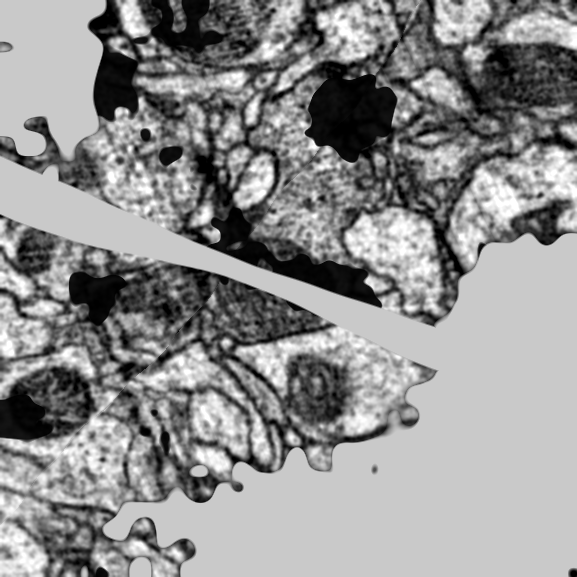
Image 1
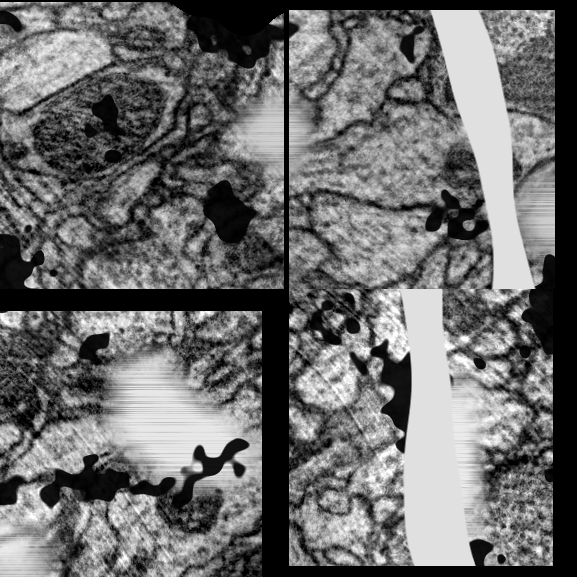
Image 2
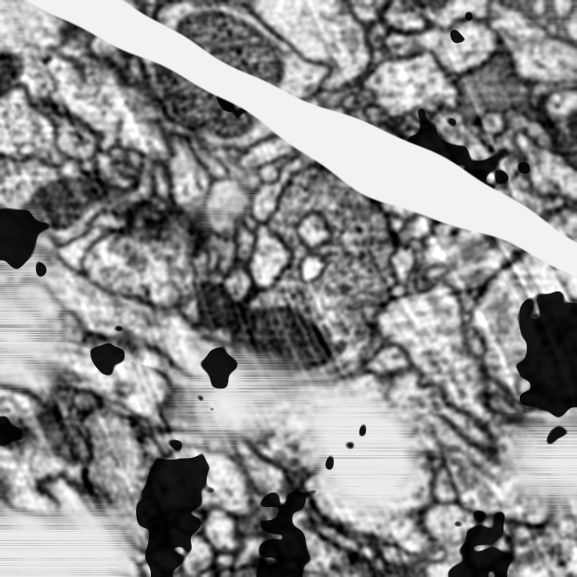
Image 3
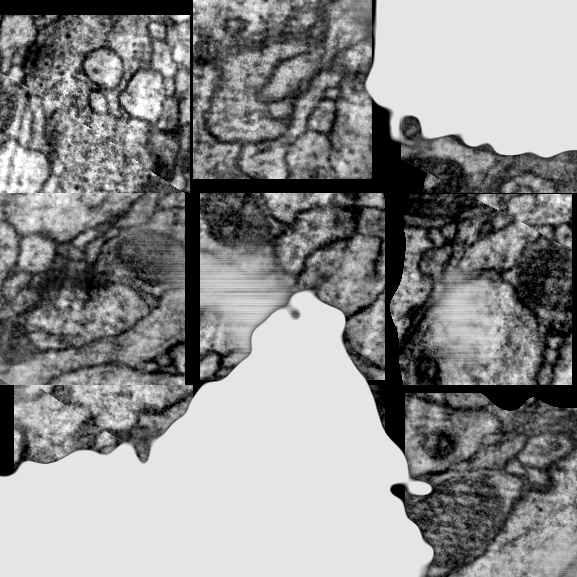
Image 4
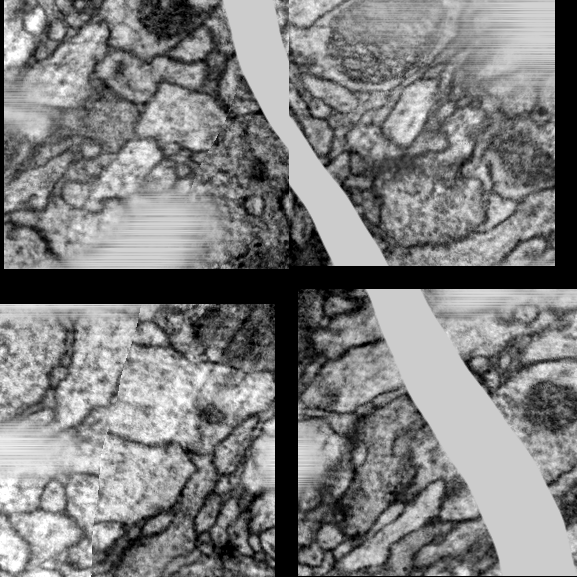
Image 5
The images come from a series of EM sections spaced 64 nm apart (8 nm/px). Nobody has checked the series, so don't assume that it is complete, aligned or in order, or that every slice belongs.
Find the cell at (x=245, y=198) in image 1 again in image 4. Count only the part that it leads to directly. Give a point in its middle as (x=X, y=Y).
(x=143, y=97)

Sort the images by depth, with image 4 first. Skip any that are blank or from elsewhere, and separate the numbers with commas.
4, 3, 5, 2, 1

